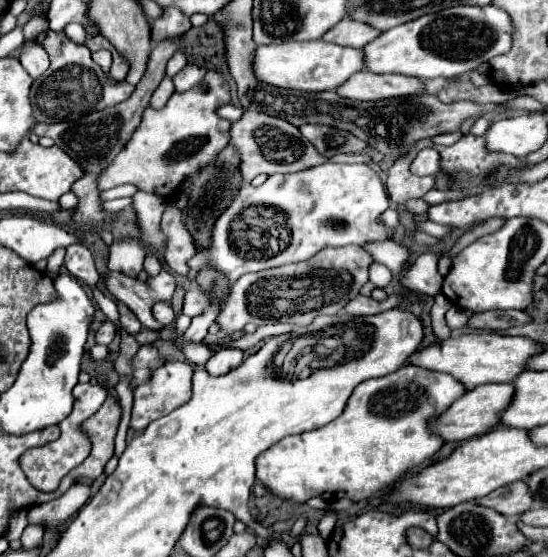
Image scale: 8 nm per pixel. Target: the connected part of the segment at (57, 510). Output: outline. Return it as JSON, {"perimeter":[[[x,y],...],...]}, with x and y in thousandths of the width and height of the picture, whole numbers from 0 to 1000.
{"perimeter":[[[133,871],[115,892],[64,907],[53,921],[53,939],[75,939],[86,950],[108,946],[126,928],[133,928],[162,896],[162,874],[159,871]]]}

